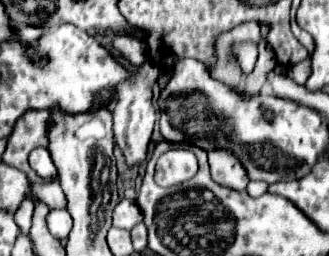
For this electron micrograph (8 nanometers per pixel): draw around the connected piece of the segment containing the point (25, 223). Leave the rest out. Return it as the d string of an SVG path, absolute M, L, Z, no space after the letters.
M22 200L22 204L18 206L18 210L16 210L16 222L18 222L18 226L20 226L20 232L22 234L28 234L28 230L30 230L30 220L32 220L32 210L34 210L34 204L30 202L30 200Z

